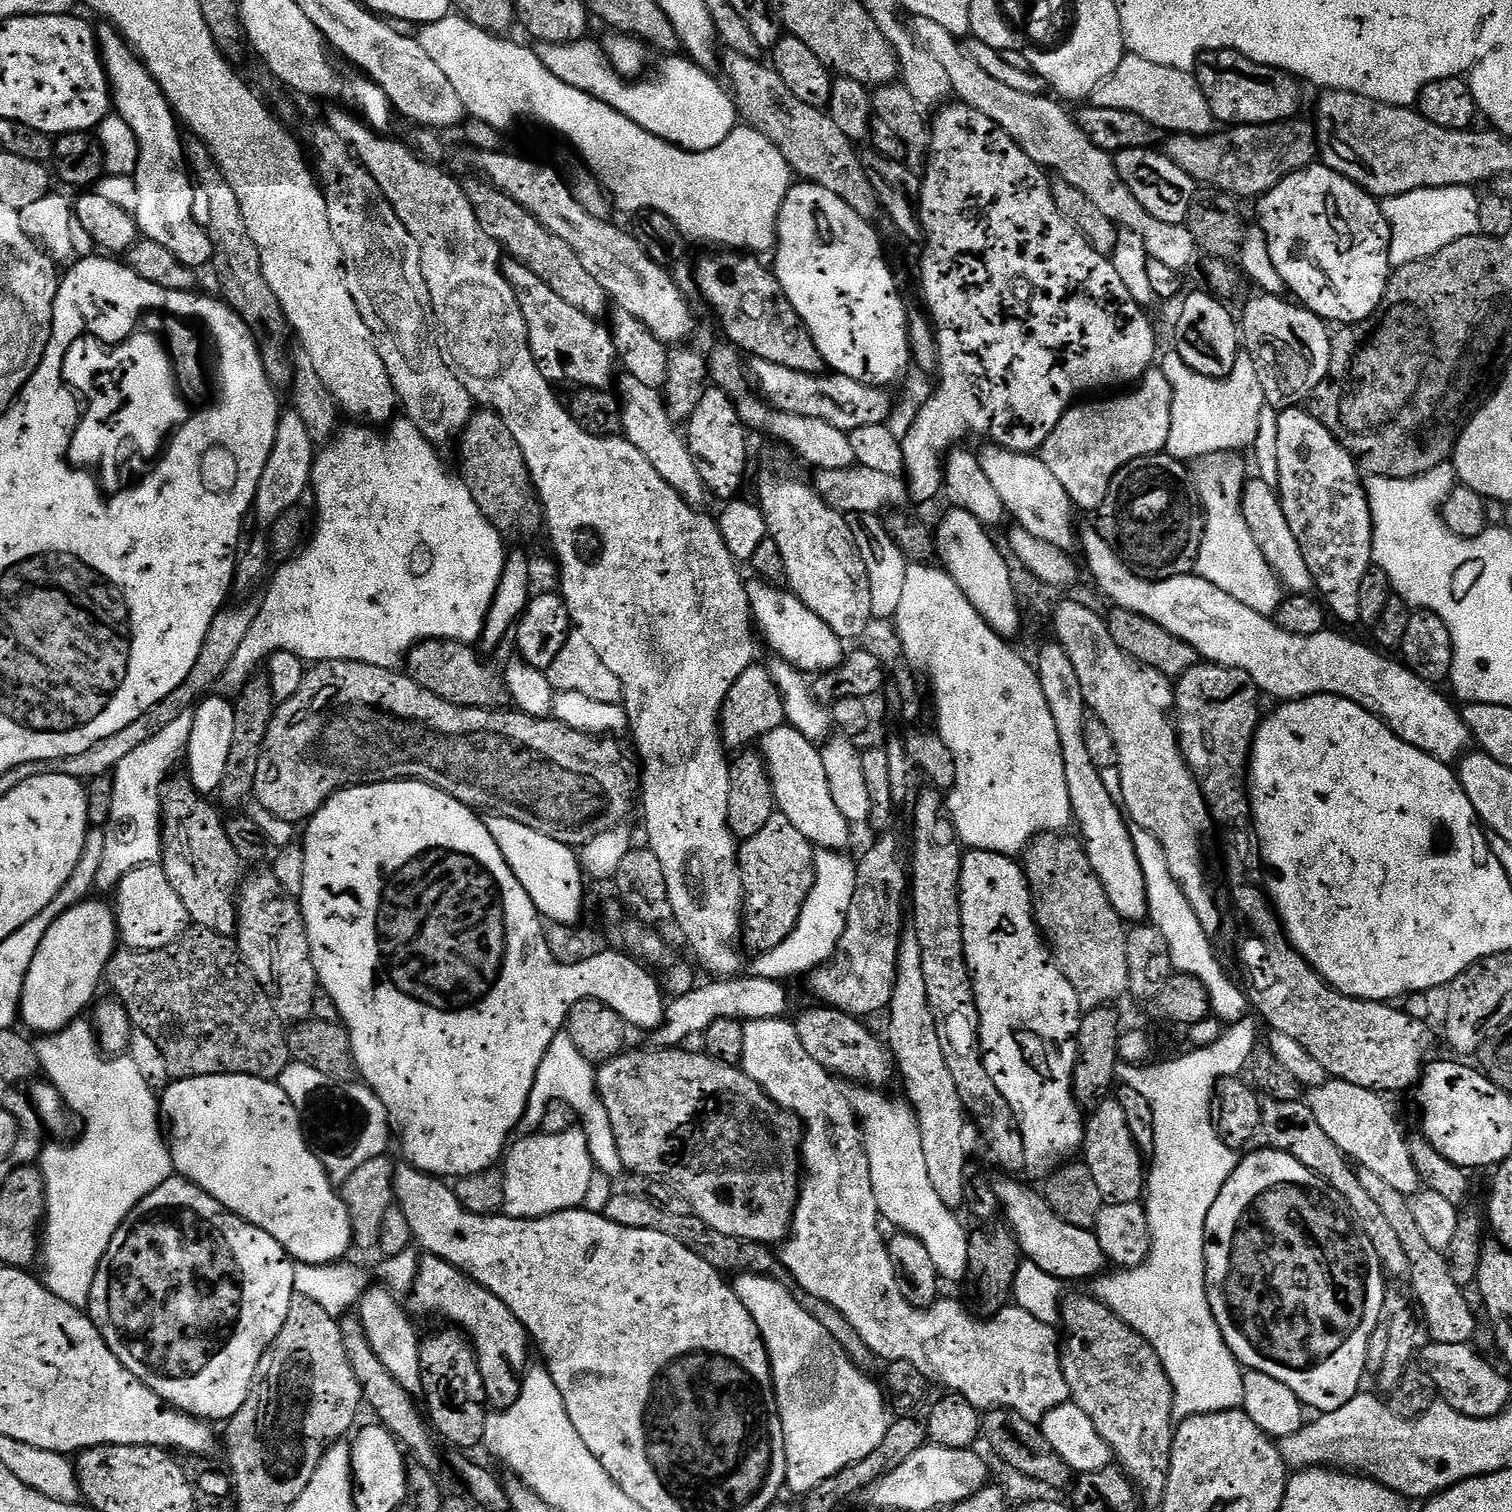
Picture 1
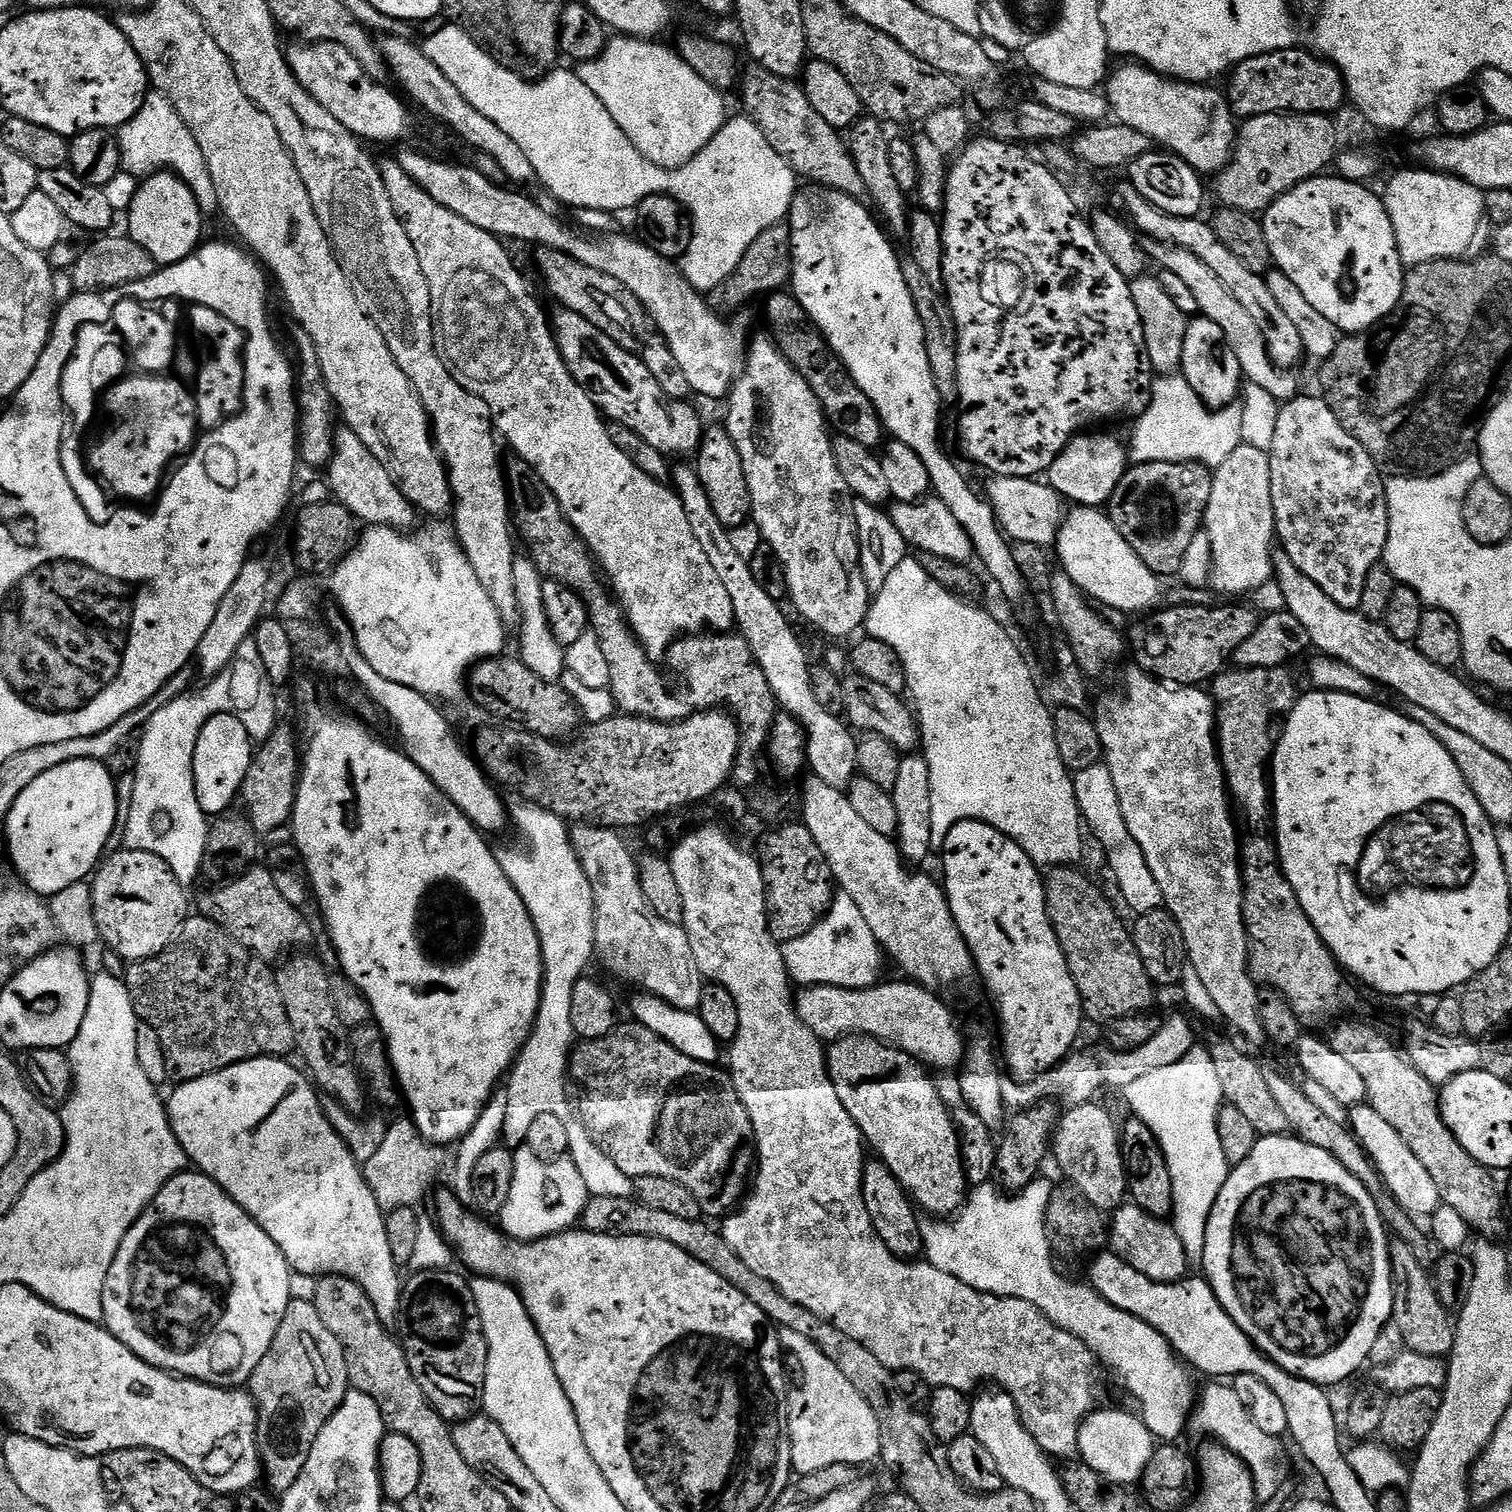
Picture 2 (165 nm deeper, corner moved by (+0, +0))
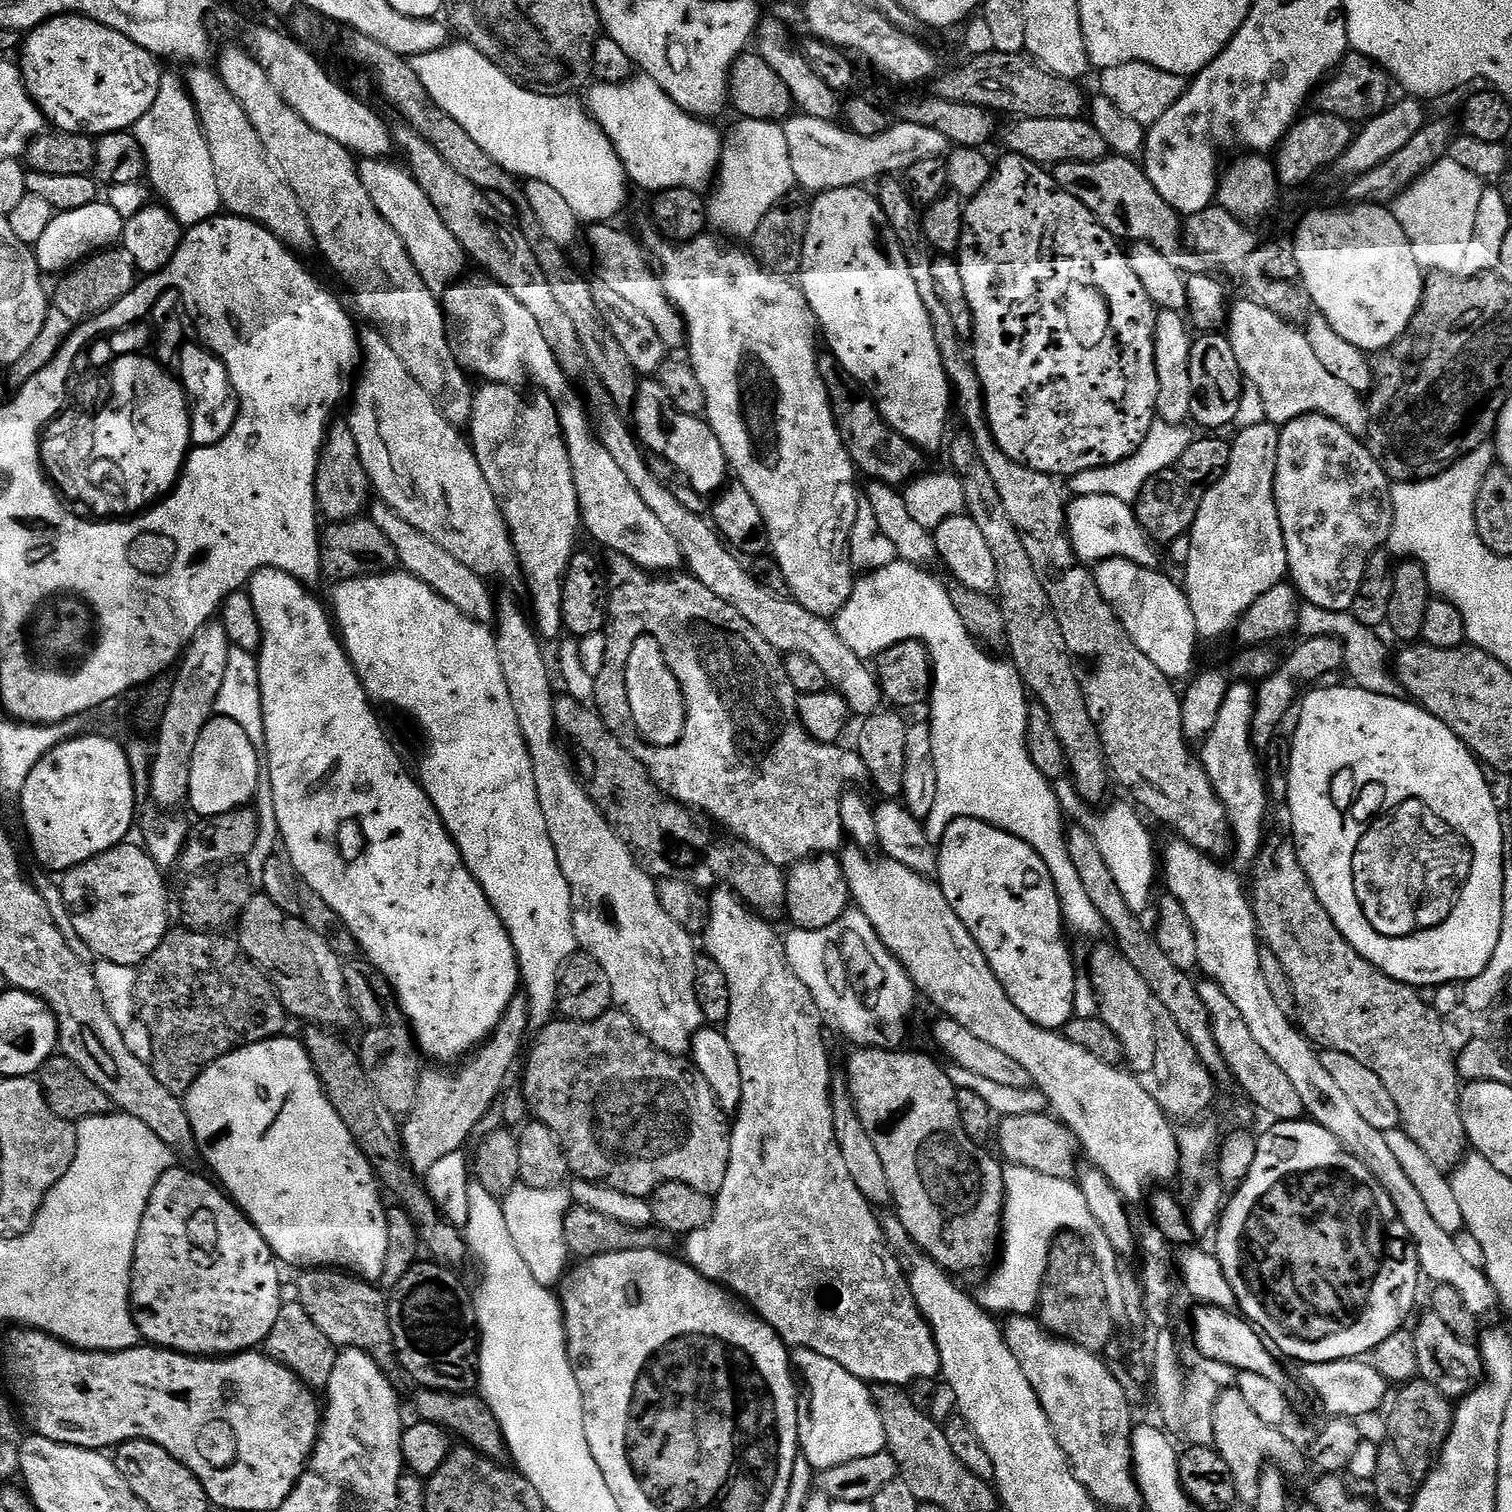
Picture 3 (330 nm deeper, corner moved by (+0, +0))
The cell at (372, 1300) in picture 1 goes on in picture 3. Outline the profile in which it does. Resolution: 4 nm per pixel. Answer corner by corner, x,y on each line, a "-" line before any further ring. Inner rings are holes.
281,1034
274,1040
258,1042
249,1048
239,1048
237,1052
226,1054
196,1079
186,1097
186,1107
199,1155
201,1157
204,1155
205,1162
212,1167
211,1175
219,1181
232,1203
248,1217
248,1221
259,1230
262,1238
266,1238
266,1242
272,1247
272,1255
281,1265
293,1264
296,1270
343,1270
359,1276
361,1280
379,1281
386,1262
386,1226
388,1225
386,1204
380,1201
381,1185
370,1162
354,1142
350,1130
346,1130
346,1122
338,1118
338,1110
334,1110
334,1106
328,1101
328,1095
324,1093
324,1087
316,1077
316,1071
303,1043
299,1039
287,1040
286,1037
287,1035

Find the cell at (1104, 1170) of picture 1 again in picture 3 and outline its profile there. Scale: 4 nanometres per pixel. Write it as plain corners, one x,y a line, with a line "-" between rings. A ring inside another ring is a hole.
1039,1112
1003,1117
998,1124
998,1144
999,1140
1001,1152
999,1155
1009,1165
1063,1180
1072,1180
1077,1175
1076,1155
1079,1157
1082,1149
1075,1134
1061,1124
1055,1115

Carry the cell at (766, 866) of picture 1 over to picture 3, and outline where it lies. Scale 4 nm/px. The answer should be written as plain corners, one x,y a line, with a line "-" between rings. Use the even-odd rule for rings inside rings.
817,854
799,864
791,865
786,876
787,919
792,919
791,927
802,931
820,931
836,922
850,908
848,883
840,856
836,854

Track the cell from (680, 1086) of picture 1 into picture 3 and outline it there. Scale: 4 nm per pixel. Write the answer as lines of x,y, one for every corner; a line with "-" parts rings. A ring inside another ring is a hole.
619,1010
607,1012
597,1020
579,1021
556,1018
551,1024
539,1029
535,1035
536,1045
533,1046
532,1053
524,1064
522,1095
526,1101
527,1111
531,1115
533,1112
536,1115
533,1117
539,1123
545,1124
560,1139
560,1145
568,1159
569,1173
573,1177
588,1180
592,1184
603,1185
605,1188
612,1188
624,1195
643,1198
651,1197
654,1189
666,1182
682,1182
686,1186
694,1186
694,1190
704,1192
710,1197
715,1197
716,1193
722,1190
722,1182
726,1182
726,1170
730,1162
730,1142
732,1141
730,1120
724,1109
720,1107
714,1090
710,1090
710,1082
706,1082
704,1075
696,1071
687,1059
671,1056
669,1052
655,1048
647,1034
640,1031
625,1012

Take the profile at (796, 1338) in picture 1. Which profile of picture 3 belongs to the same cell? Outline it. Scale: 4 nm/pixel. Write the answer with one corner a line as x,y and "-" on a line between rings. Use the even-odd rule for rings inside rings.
795,1349
790,1360
802,1381
803,1391
804,1388
808,1391
808,1397
805,1400
803,1397
800,1404
800,1452
810,1467
833,1468
842,1466
842,1462
854,1462
854,1458
870,1458
870,1454
885,1451
880,1408
865,1381
838,1366
838,1362
814,1354
814,1350

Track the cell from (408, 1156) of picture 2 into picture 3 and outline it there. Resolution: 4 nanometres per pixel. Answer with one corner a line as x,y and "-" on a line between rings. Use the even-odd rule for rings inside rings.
517,994
495,1032
457,1067
461,1067
457,1072
441,1070
436,1066
432,1066
429,1072
428,1069
421,1071
414,1110
402,1124
404,1157
413,1172
427,1174
436,1162
448,1154
461,1151
465,1147
463,1144
471,1138
472,1131
483,1125
484,1119
495,1109
492,1107
495,1104
497,1107
501,1099
500,1091
516,1064
516,1055
524,1044
527,1032
530,1032
528,997

